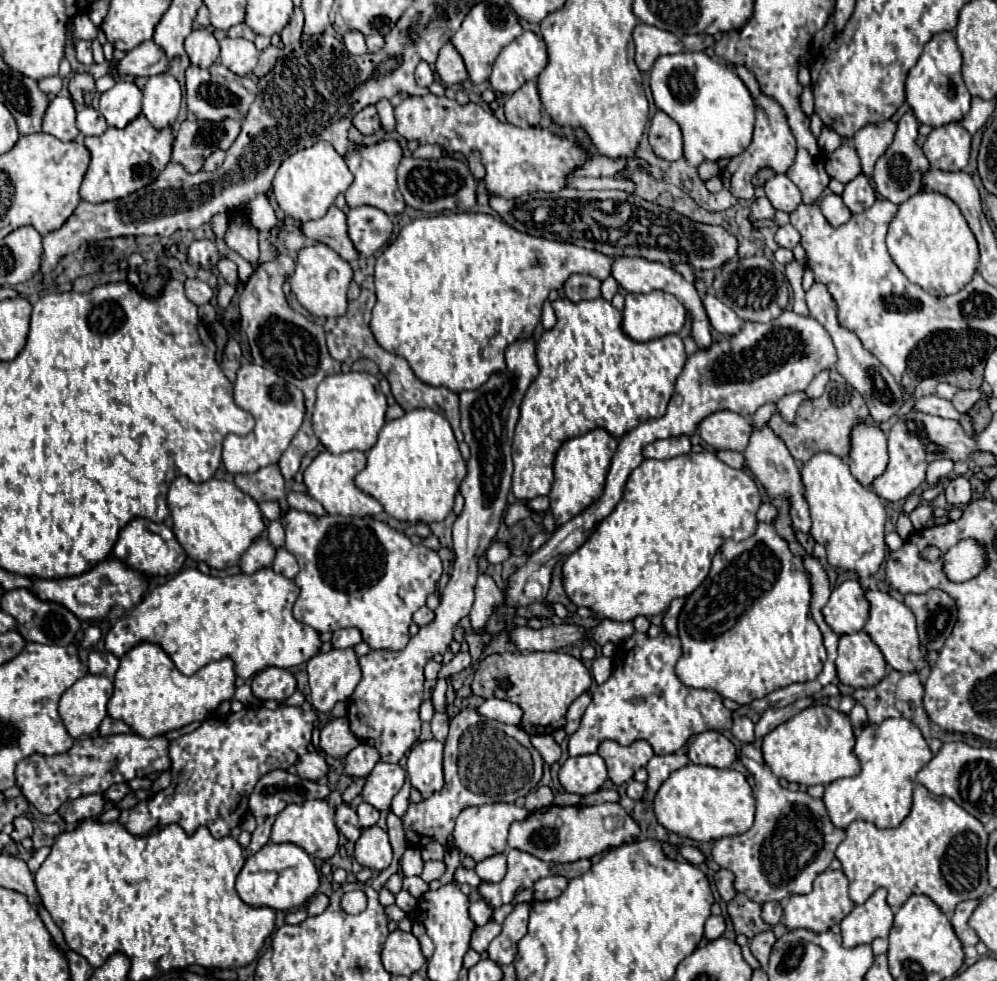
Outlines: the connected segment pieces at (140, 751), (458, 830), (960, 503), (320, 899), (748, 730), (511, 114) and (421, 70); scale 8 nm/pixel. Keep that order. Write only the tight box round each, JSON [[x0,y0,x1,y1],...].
[[16,733,170,815],[454,803,530,861],[946,477,970,507],[307,894,329,916],[730,717,754,743],[504,81,542,127],[416,61,434,87]]

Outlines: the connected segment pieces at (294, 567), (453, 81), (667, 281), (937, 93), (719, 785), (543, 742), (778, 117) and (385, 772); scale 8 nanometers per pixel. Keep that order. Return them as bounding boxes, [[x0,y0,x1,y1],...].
[[272,549,298,579],[436,43,468,85],[612,257,712,349],[906,31,970,127],[654,763,754,841],[530,735,560,765],[722,95,796,200],[362,761,406,811]]

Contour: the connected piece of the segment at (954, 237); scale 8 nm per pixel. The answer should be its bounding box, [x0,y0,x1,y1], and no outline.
[886,191,978,297]

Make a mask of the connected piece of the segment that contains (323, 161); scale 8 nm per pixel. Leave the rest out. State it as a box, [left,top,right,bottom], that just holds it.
[272,141,352,223]

